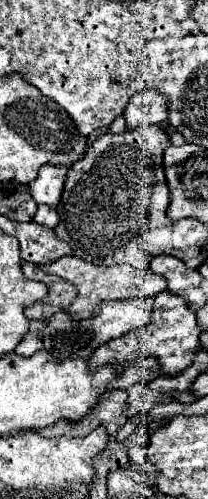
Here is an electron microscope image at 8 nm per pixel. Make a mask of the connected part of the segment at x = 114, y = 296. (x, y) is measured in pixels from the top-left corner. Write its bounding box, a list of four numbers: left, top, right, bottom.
[42,256,166,318]

